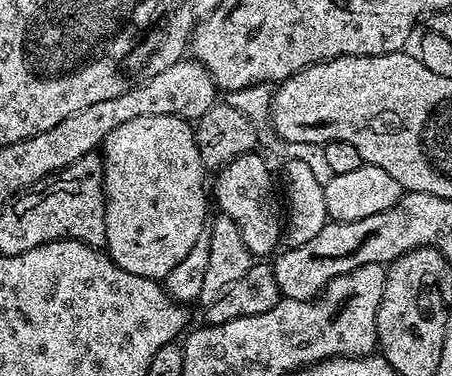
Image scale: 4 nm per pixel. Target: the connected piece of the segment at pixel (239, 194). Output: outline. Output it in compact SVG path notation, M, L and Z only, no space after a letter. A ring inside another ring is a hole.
M259 153L242 155L229 161L229 165L220 167L214 172L213 179L214 206L216 203L218 210L239 226L252 256L274 256L283 238L285 211L281 206L280 196L279 199L275 196L275 179L271 176L266 161Z

